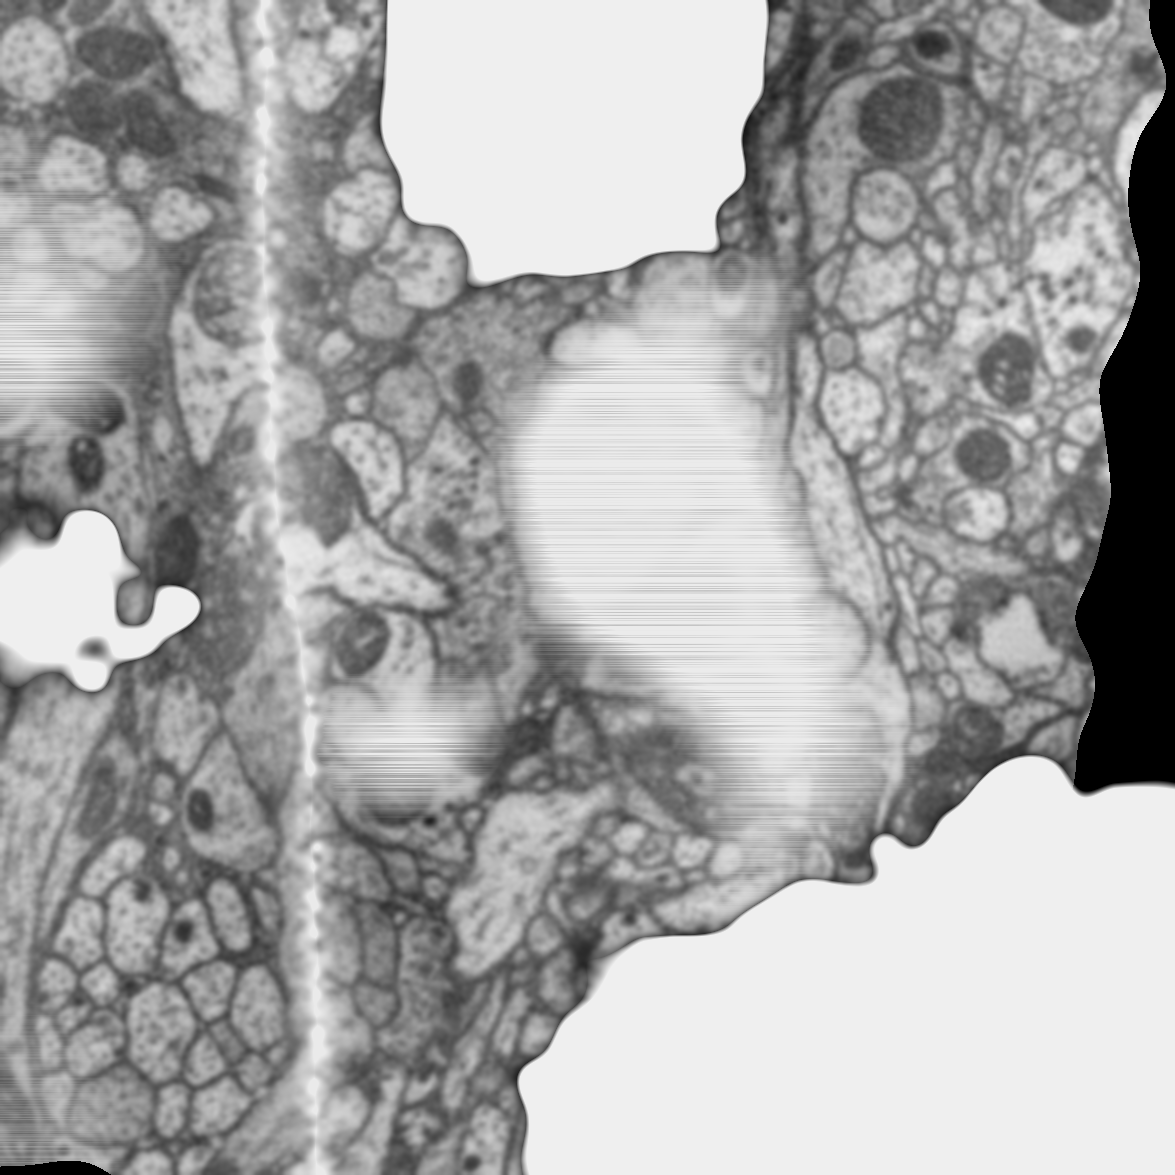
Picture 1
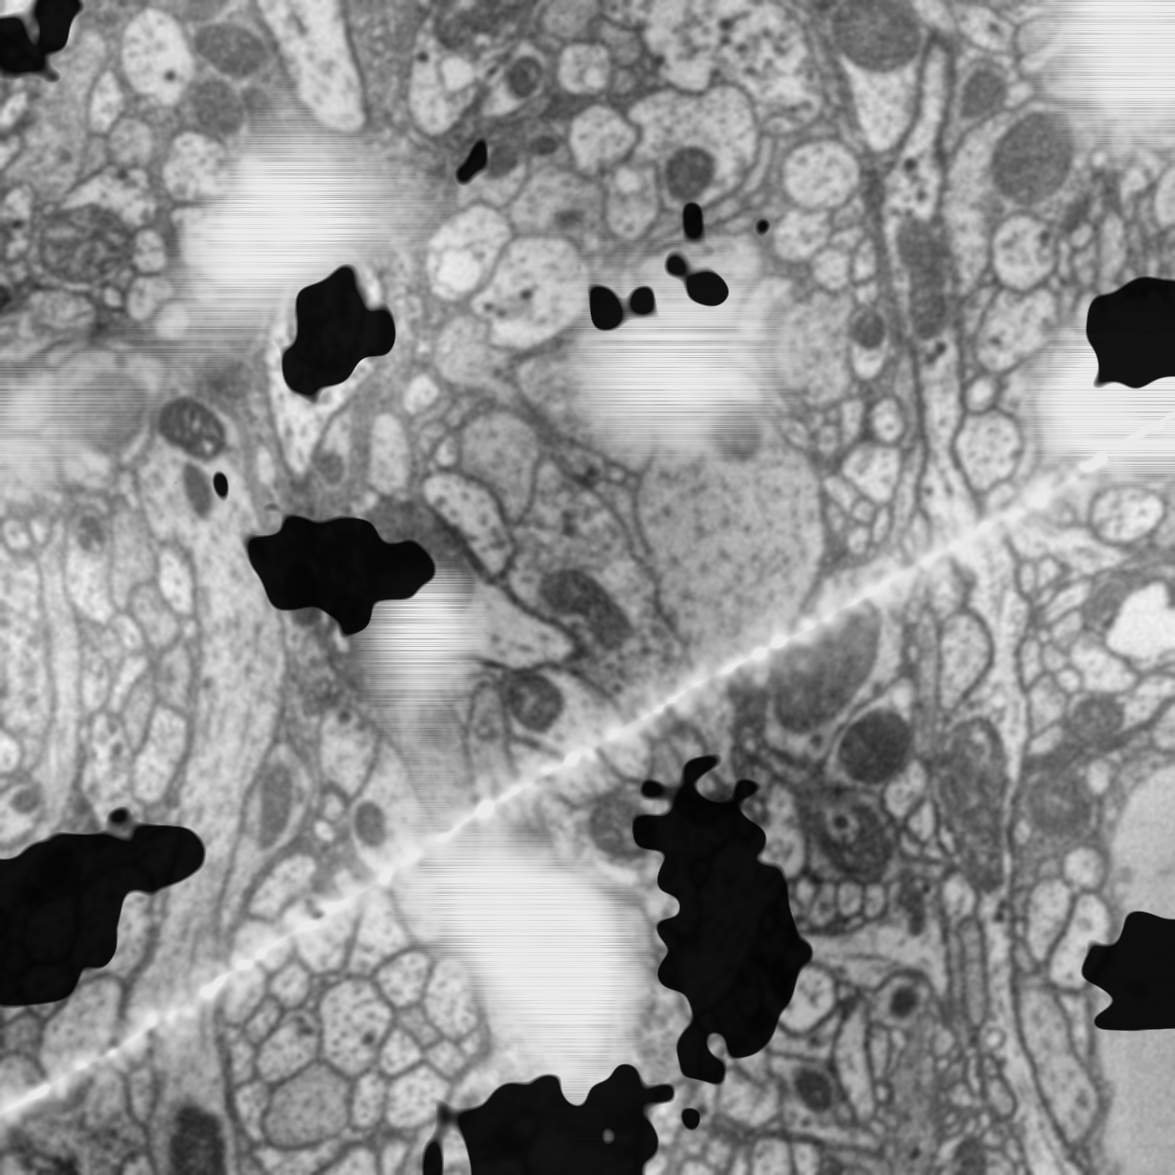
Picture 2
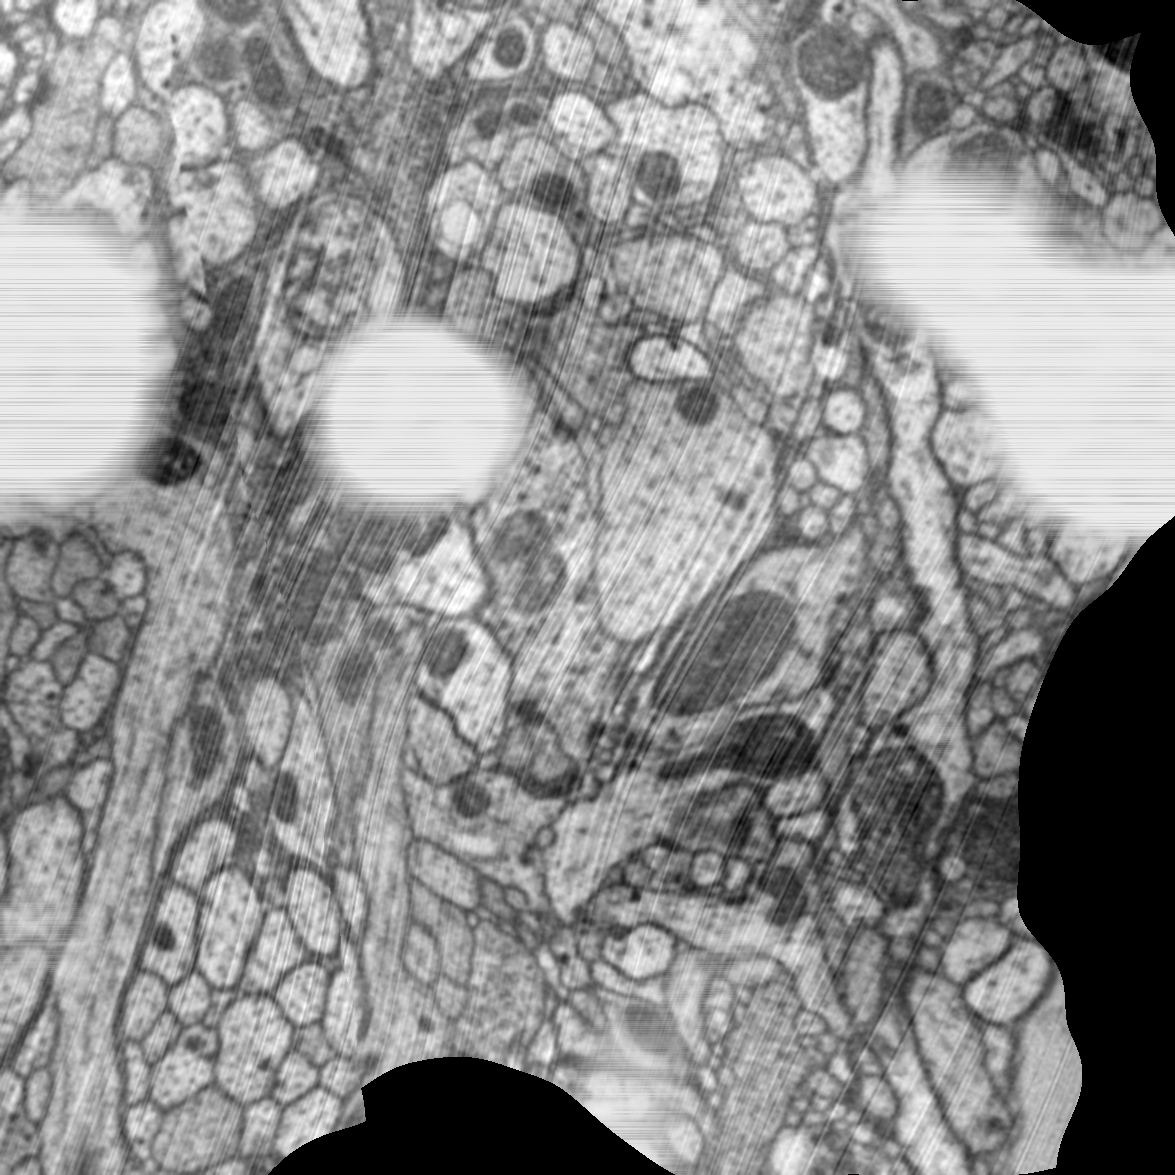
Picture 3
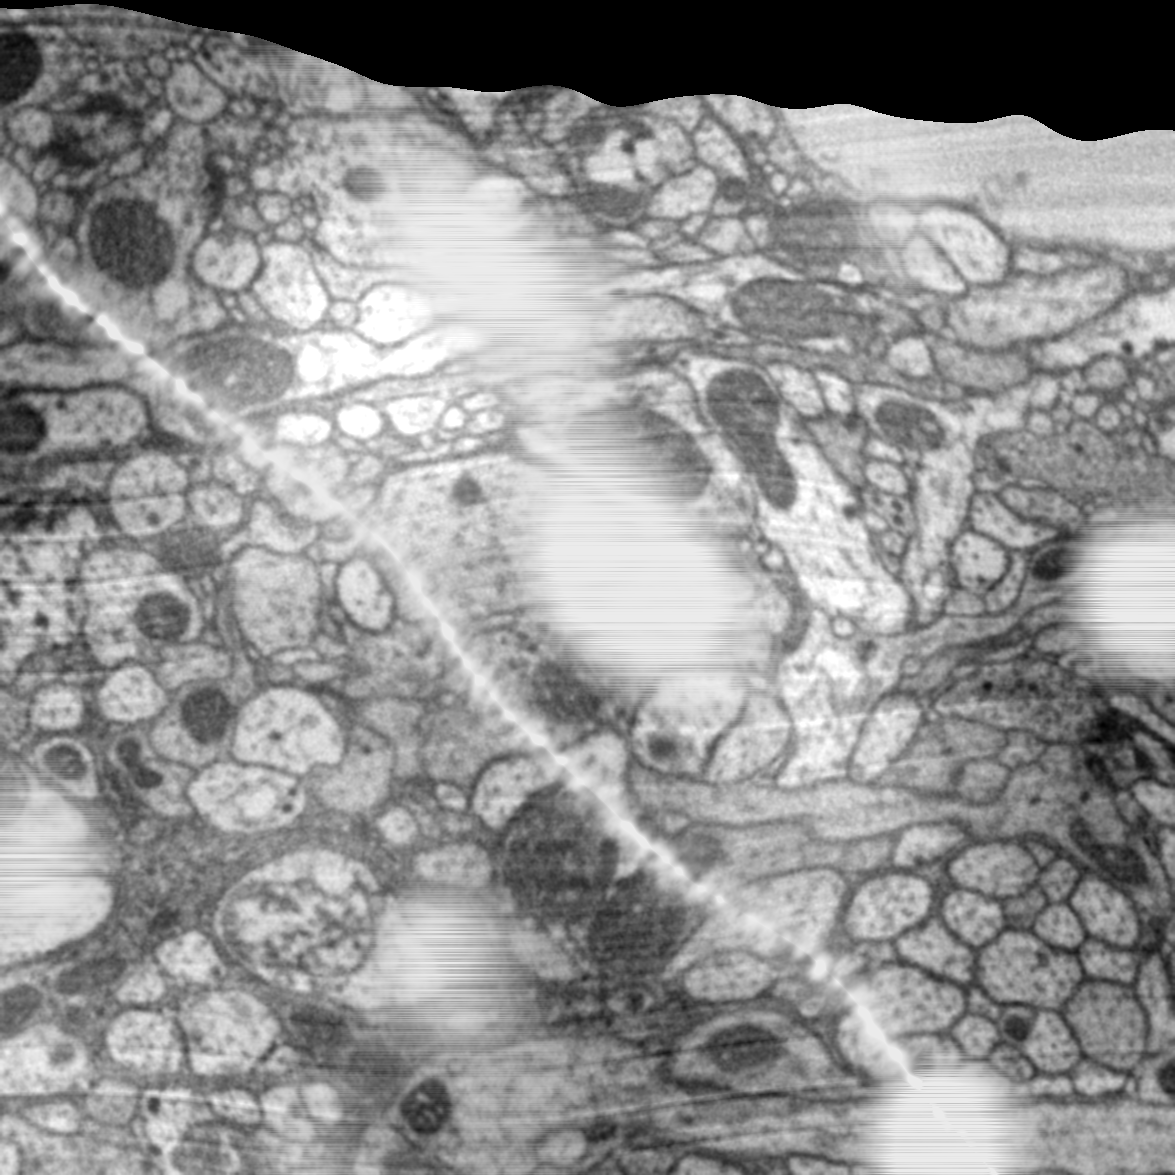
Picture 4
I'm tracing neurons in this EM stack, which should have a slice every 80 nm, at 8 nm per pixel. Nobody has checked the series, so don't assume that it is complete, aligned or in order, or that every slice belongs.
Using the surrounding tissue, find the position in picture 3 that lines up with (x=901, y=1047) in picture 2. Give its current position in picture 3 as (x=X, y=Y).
(x=750, y=1013)

